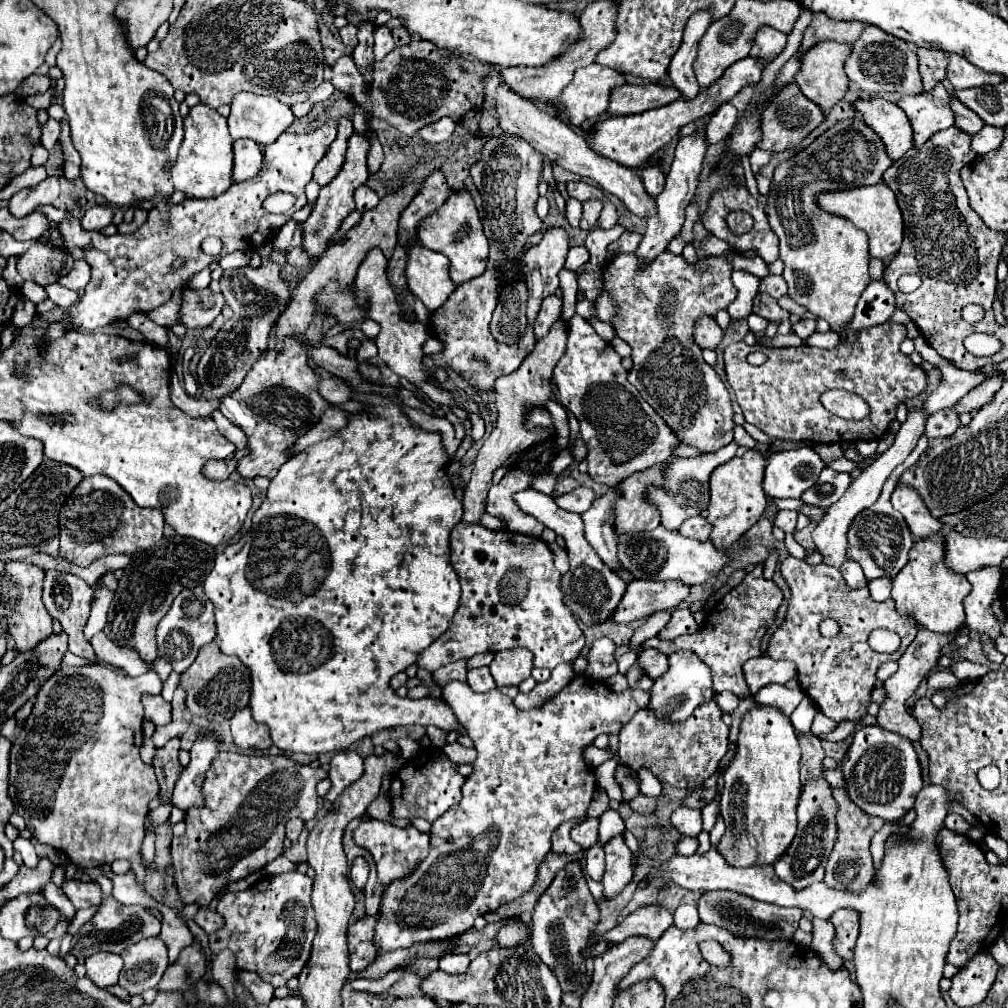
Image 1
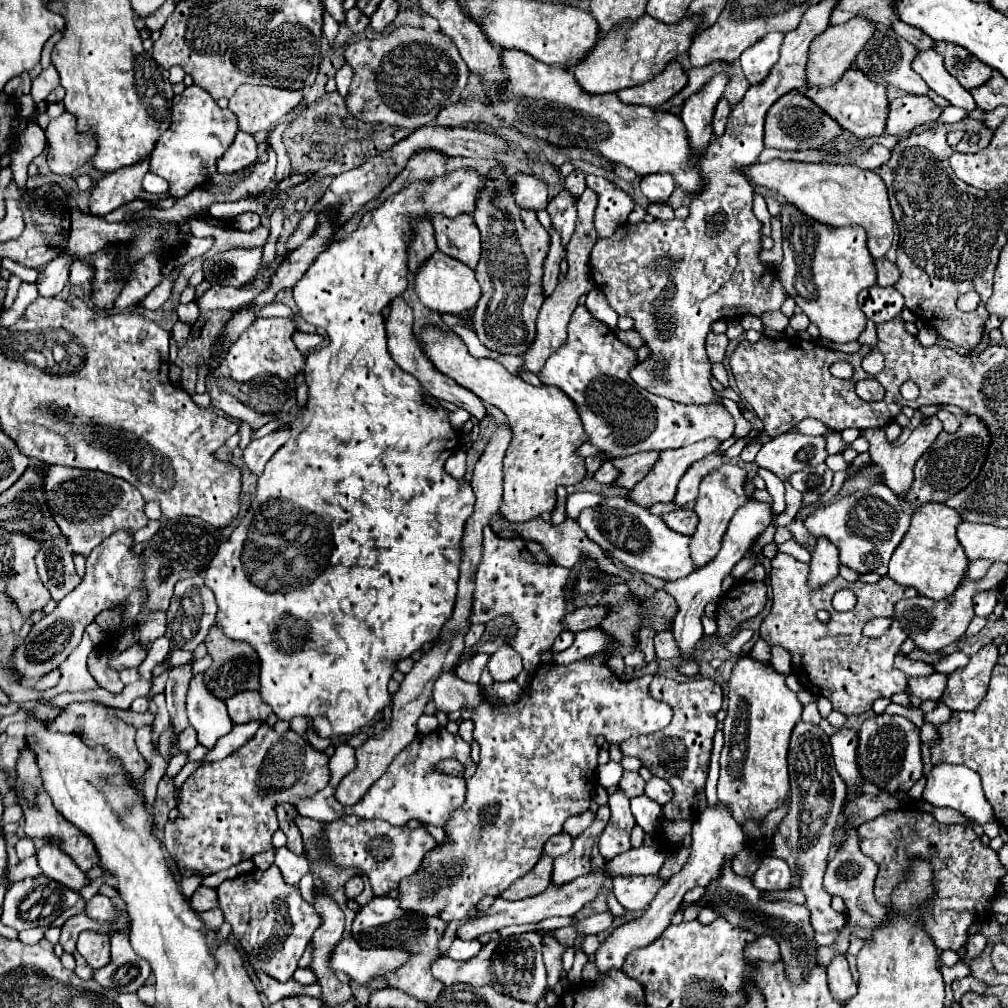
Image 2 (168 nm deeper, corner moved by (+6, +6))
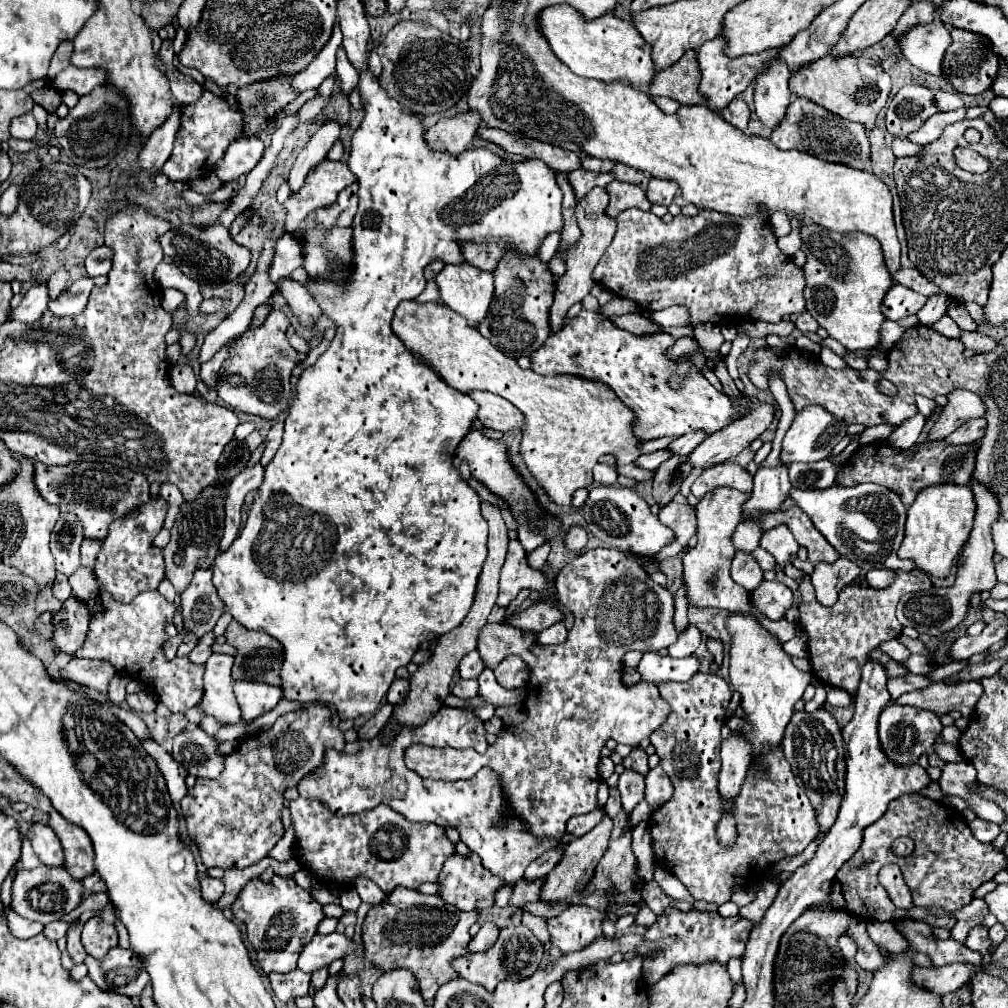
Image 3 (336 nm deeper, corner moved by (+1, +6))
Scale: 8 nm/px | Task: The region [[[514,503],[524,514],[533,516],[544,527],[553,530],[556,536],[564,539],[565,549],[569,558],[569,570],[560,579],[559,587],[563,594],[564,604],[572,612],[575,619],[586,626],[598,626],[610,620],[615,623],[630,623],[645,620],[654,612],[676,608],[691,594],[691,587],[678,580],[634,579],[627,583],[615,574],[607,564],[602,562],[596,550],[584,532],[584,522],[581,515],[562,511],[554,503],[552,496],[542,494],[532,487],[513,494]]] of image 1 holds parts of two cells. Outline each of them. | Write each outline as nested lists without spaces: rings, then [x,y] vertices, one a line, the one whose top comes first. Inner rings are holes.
[[[532,487],[513,494],[514,503],[524,514],[533,516],[544,527],[553,530],[556,536],[564,539],[565,549],[569,558],[569,570],[560,579],[559,587],[563,594],[564,604],[572,612],[575,619],[586,626],[598,626],[612,619],[627,588],[627,583],[615,574],[607,564],[602,562],[596,550],[584,532],[581,515],[562,511],[554,503],[552,496],[542,494]]]
[[[634,579],[627,585],[624,596],[611,620],[615,623],[630,623],[645,620],[654,612],[676,608],[688,598],[691,587],[678,580]]]

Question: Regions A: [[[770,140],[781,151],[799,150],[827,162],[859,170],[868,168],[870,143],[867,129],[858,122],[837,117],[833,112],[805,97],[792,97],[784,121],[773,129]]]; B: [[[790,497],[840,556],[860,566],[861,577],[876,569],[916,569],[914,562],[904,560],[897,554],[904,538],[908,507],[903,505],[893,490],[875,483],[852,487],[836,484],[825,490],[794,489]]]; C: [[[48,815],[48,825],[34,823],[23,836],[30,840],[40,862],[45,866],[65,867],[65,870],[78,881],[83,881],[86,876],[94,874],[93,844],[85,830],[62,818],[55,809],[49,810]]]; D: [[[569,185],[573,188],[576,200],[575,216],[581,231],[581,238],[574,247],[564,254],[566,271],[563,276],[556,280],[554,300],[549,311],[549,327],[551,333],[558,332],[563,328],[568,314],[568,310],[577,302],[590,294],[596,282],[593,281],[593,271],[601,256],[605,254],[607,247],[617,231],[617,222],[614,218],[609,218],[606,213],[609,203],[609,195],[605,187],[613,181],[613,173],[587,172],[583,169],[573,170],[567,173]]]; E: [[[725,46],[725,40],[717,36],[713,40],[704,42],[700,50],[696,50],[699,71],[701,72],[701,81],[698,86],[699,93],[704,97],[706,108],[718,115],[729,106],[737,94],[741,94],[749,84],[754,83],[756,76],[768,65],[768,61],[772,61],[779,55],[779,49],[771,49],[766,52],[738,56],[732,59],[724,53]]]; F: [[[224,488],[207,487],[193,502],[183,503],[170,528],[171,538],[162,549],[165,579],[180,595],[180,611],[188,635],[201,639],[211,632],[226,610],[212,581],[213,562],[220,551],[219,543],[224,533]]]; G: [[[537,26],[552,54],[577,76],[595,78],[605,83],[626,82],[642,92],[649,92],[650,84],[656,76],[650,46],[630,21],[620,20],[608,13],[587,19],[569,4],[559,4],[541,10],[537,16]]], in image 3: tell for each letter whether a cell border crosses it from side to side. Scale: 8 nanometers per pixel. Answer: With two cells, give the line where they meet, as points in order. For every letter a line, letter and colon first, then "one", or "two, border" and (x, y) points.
A: one
B: one
C: two, border (48, 824), (58, 837), (63, 852), (64, 866)
D: two, border (604, 187), (593, 187), (576, 202)
E: one
F: two, border (210, 569), (199, 567), (193, 573), (188, 585), (180, 595)
G: one

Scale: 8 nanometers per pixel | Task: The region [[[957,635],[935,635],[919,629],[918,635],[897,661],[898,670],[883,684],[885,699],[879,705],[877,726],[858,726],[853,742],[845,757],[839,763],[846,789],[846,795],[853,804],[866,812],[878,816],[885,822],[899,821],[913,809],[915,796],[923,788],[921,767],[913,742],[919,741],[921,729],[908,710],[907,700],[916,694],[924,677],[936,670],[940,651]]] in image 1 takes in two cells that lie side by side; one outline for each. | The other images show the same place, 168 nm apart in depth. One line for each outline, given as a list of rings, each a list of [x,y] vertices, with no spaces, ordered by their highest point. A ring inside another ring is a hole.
[[[919,629],[914,641],[910,643],[902,657],[898,659],[898,670],[884,681],[882,689],[885,691],[885,699],[879,704],[880,712],[876,716],[877,727],[882,728],[883,731],[895,732],[895,734],[912,742],[919,741],[921,729],[919,724],[916,723],[912,711],[908,710],[909,703],[907,703],[907,700],[916,694],[916,690],[919,689],[924,677],[936,670],[937,660],[941,657],[940,651],[956,637],[957,635],[935,635],[930,631]]]
[[[876,725],[858,726],[853,742],[845,757],[839,763],[846,789],[846,795],[853,804],[866,812],[878,816],[885,822],[899,821],[913,809],[915,796],[923,788],[921,767],[913,742],[895,734],[883,731]]]

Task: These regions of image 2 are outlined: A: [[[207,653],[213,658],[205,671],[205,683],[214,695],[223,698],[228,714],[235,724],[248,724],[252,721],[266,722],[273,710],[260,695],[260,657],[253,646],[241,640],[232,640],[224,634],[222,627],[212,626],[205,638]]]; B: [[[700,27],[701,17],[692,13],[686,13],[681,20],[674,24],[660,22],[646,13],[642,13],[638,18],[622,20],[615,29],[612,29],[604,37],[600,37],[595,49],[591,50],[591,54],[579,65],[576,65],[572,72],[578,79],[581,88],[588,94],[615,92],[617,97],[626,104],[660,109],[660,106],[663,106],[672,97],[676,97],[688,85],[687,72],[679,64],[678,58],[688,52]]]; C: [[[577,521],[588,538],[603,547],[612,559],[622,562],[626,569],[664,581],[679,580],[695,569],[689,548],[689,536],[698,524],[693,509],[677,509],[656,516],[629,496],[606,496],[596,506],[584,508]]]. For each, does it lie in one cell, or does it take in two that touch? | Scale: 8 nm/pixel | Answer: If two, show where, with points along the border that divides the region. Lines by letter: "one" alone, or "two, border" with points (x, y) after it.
A: two, border (258, 691), (250, 689), (238, 691), (225, 701)
B: two, border (677, 60), (672, 60), (654, 77), (645, 82), (620, 89), (616, 92)
C: two, border (660, 516), (671, 529), (688, 536)

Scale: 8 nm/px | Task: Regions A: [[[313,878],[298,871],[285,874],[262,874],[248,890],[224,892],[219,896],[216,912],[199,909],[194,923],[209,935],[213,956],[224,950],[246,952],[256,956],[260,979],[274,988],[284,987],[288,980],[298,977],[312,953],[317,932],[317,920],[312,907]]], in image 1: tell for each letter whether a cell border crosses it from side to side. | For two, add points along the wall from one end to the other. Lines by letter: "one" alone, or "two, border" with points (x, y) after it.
A: two, border (217, 911), (221, 916), (222, 924), (215, 932), (209, 935)

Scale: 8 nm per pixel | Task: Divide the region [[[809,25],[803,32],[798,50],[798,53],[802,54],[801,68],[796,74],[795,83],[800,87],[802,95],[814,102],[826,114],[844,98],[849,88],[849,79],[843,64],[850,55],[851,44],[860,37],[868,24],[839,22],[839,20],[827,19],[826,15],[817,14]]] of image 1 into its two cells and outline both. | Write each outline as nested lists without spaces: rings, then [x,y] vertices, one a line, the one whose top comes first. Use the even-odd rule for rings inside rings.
[[[823,14],[815,15],[809,25],[803,32],[799,54],[808,52],[820,42],[834,41],[840,44],[853,44],[860,37],[863,29],[868,27],[866,23],[827,19],[827,16]]]
[[[826,41],[816,44],[808,52],[802,54],[801,68],[796,74],[795,83],[800,87],[802,95],[819,106],[825,114],[844,98],[849,88],[849,79],[843,64],[850,52],[851,44]]]

